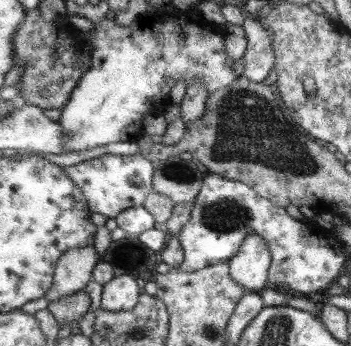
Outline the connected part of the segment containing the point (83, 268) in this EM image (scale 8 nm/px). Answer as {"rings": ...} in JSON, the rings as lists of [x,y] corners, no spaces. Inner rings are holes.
{"rings":[[[94,244],[69,249],[55,267],[54,283],[45,298],[50,302],[85,290],[99,261]]]}

